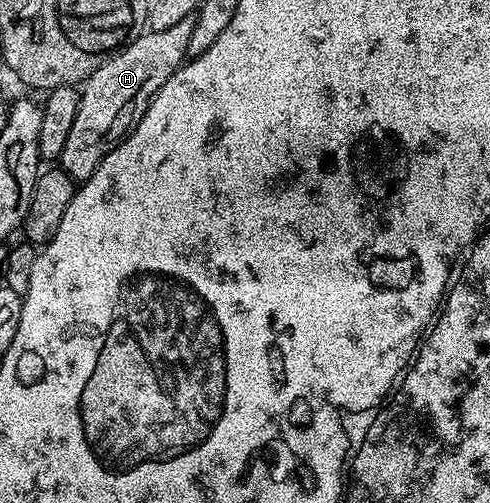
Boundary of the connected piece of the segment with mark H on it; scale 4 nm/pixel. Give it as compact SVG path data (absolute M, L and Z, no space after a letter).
M193 16L171 24L171 28L142 32L123 49L108 55L104 64L85 79L79 90L81 99L75 125L67 135L67 145L59 159L60 169L66 170L74 183L87 181L97 171L99 164L133 129L137 119L145 115L145 107L157 89L186 61L191 28L195 28Z

